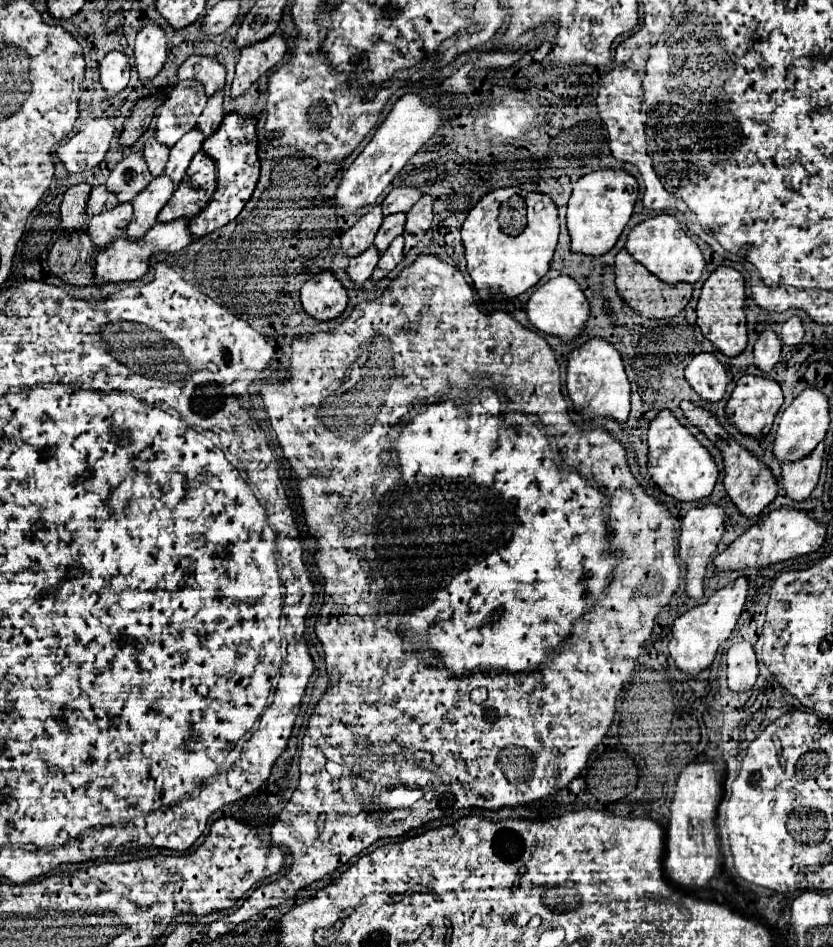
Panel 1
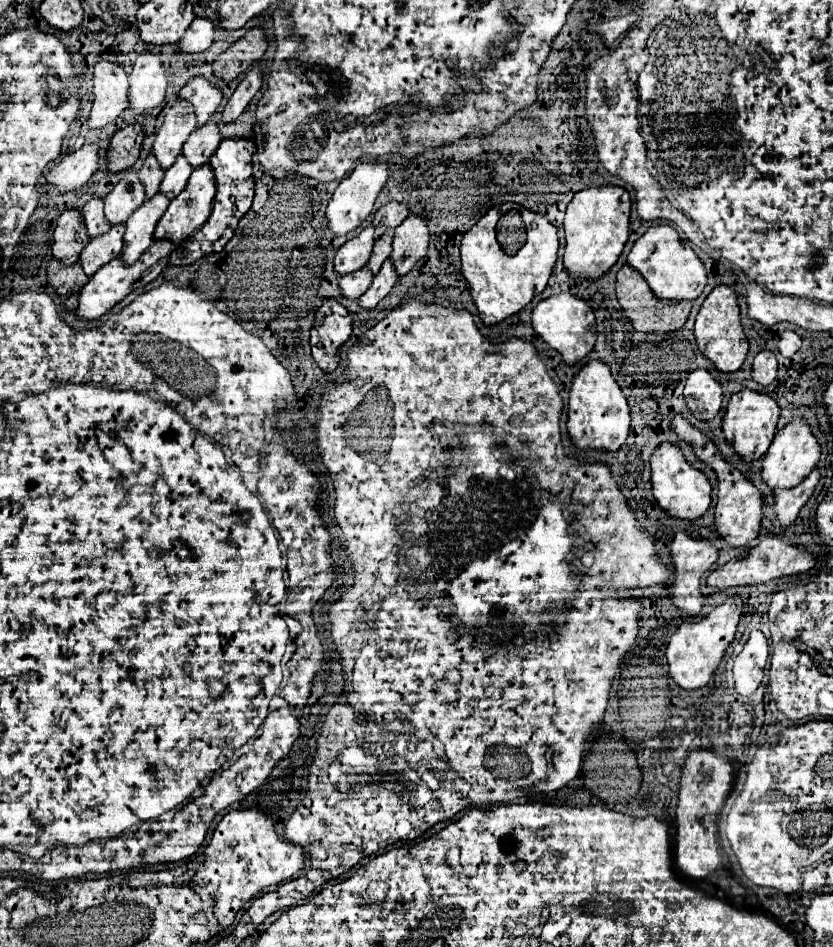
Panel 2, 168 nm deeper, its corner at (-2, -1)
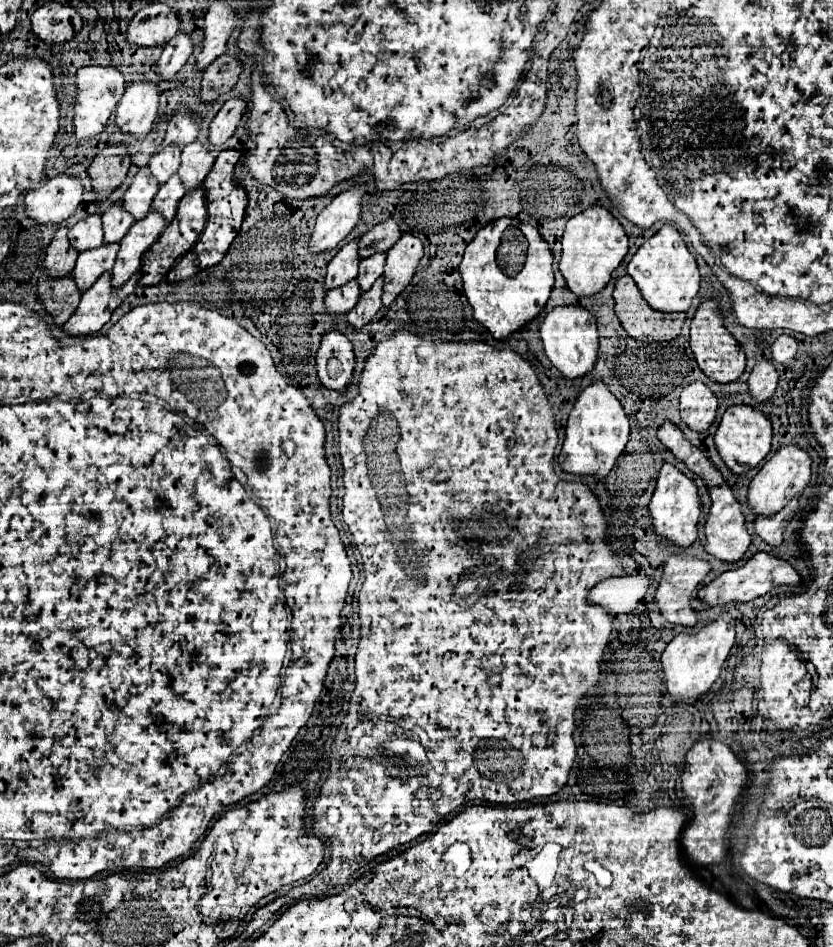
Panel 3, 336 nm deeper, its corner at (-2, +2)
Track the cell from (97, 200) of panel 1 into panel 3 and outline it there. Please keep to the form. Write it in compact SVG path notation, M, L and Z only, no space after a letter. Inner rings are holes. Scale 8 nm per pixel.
M88 215L86 219L78 221L68 231L68 239L70 239L70 245L78 253L100 247L102 245L102 223L100 223L100 215Z

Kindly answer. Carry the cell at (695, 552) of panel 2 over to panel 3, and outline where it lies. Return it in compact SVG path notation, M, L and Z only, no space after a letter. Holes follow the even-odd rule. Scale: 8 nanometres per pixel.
M672 555L664 565L660 585L654 595L654 603L668 623L680 627L694 627L696 615L690 609L696 587L710 573L710 563L696 557Z

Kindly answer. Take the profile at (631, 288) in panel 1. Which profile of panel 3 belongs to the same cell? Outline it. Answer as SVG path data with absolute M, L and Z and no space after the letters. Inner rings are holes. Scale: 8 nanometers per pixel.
M628 275L616 281L614 303L616 315L628 337L646 343L662 343L676 339L686 319L686 313L658 313L650 309L650 305L646 305L644 297L640 295L640 289Z

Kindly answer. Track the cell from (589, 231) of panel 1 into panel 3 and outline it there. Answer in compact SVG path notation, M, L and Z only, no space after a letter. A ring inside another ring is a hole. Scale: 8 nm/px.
M590 207L584 213L568 219L564 237L562 237L562 259L560 259L560 273L566 279L568 289L578 297L590 297L600 293L610 277L612 271L622 263L624 255L628 253L628 237L612 213L602 207Z

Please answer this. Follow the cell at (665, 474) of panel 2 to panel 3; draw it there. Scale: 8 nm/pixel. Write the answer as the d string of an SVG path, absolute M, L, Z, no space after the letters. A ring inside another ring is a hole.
M664 463L658 475L658 483L656 483L656 491L652 495L652 501L648 505L650 517L652 517L652 527L654 533L672 541L676 547L690 547L696 537L698 537L698 517L700 517L700 497L698 497L698 489L696 485L682 475L674 465Z

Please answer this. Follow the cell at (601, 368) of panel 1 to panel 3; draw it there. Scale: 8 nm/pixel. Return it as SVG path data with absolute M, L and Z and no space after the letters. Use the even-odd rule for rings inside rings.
M594 381L580 393L568 417L566 439L558 457L560 469L572 475L594 475L598 479L604 479L614 467L620 453L624 451L628 435L630 435L630 421L620 401L608 391L608 387L602 381Z

